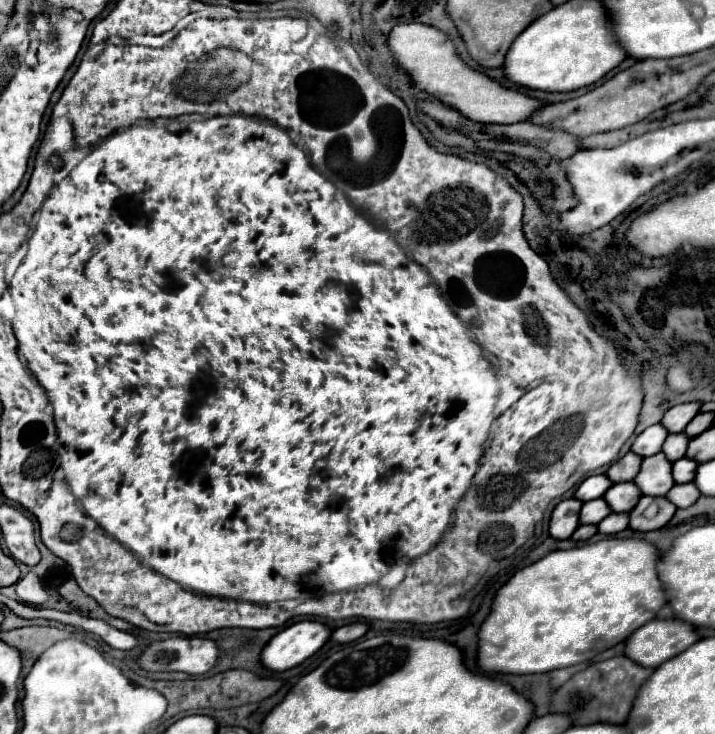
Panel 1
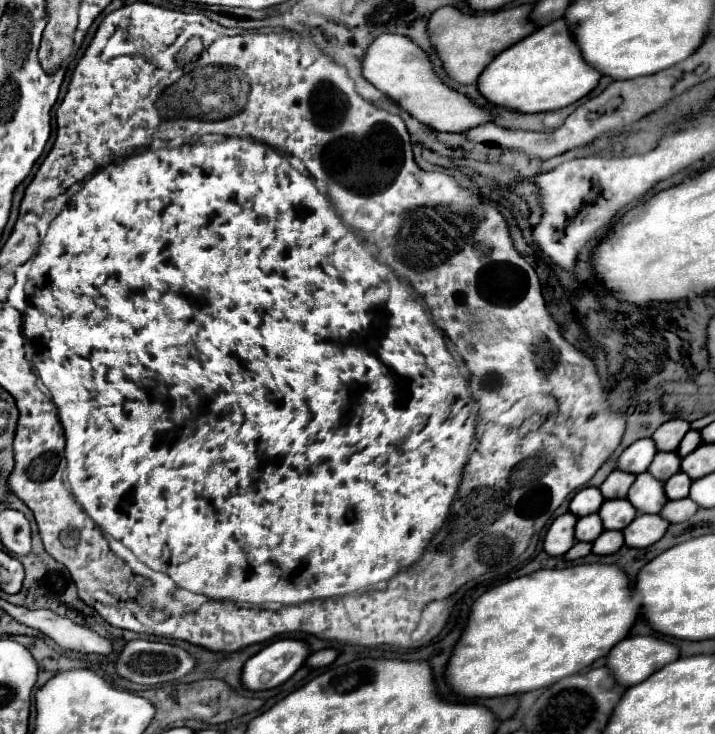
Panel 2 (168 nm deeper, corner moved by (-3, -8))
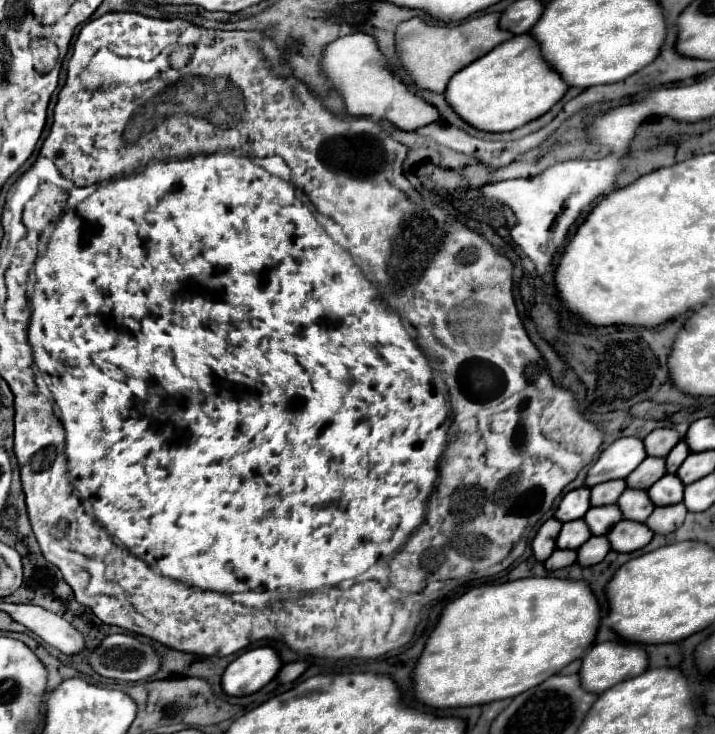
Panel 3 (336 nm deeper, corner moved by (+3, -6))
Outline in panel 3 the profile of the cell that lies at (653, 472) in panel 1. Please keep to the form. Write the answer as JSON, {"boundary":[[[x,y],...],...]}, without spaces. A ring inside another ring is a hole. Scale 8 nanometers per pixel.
{"boundary":[[[626,488],[624,494],[618,500],[618,508],[620,508],[624,520],[646,522],[646,518],[654,510],[654,504],[650,502],[650,498],[648,498],[648,494],[644,490],[630,490],[630,488]]]}

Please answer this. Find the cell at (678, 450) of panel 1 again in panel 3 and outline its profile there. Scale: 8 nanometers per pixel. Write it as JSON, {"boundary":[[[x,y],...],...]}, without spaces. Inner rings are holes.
{"boundary":[[[646,458],[628,478],[626,484],[628,488],[634,490],[648,490],[654,482],[658,482],[666,474],[666,464],[664,458]]]}

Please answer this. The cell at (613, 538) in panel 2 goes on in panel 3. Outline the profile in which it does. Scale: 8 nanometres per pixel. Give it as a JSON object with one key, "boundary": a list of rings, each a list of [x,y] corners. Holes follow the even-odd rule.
{"boundary":[[[592,536],[582,548],[578,548],[578,564],[582,568],[594,566],[604,560],[604,556],[610,552],[610,544],[606,542],[606,536]]]}

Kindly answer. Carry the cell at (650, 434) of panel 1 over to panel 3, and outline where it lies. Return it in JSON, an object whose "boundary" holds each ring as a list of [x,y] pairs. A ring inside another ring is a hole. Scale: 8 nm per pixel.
{"boundary":[[[618,438],[612,442],[596,460],[596,464],[588,470],[586,486],[592,488],[596,484],[626,478],[638,464],[646,458],[646,450],[640,438]]]}

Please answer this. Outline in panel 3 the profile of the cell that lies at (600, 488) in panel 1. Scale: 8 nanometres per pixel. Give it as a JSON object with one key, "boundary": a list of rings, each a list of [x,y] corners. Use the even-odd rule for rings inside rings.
{"boundary":[[[578,488],[578,490],[568,492],[562,498],[554,518],[560,520],[560,522],[572,522],[572,520],[584,518],[586,510],[590,510],[590,490],[588,488]]]}

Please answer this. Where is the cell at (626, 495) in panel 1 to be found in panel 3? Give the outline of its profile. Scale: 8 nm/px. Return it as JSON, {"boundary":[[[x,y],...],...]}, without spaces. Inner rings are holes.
{"boundary":[[[598,506],[598,508],[590,508],[584,516],[584,522],[588,524],[590,532],[594,536],[604,536],[612,530],[614,524],[618,524],[622,518],[622,514],[618,514],[618,506]]]}

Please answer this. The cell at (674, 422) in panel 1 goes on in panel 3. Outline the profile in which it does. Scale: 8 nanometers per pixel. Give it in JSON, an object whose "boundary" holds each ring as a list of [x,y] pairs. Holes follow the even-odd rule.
{"boundary":[[[658,428],[644,438],[644,446],[646,446],[648,456],[666,458],[670,454],[670,450],[678,444],[678,440],[680,440],[680,436],[674,428]]]}

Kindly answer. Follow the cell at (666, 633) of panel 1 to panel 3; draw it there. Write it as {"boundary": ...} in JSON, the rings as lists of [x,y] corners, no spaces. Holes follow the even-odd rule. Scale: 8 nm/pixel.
{"boundary":[[[602,642],[582,656],[580,686],[586,692],[602,694],[618,682],[634,678],[648,668],[644,648],[628,642]]]}

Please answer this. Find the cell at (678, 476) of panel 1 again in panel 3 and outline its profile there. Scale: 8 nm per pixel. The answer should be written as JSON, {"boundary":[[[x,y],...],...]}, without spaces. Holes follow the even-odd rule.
{"boundary":[[[666,474],[648,490],[648,496],[654,502],[654,506],[678,504],[684,498],[684,484],[678,476]]]}

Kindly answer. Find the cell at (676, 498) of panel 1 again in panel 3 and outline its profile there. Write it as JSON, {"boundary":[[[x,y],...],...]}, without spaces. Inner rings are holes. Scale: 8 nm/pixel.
{"boundary":[[[674,504],[674,506],[662,506],[662,508],[654,508],[654,512],[650,514],[650,518],[646,520],[646,526],[654,532],[654,534],[668,534],[674,532],[686,516],[686,506]]]}

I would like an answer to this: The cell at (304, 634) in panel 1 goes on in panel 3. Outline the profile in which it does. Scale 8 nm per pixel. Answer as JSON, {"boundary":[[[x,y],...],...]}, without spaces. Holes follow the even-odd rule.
{"boundary":[[[260,646],[246,650],[232,660],[222,674],[222,690],[228,696],[248,696],[264,688],[280,670],[280,658],[274,648]]]}

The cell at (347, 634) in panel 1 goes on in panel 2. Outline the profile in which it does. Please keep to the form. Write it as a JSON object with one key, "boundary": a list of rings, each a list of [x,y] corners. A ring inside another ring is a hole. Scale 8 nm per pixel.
{"boundary":[[[322,648],[322,650],[314,652],[314,654],[310,654],[308,660],[306,660],[306,664],[308,664],[310,668],[330,666],[330,664],[336,660],[336,656],[338,656],[338,650],[336,650],[336,648]]]}

